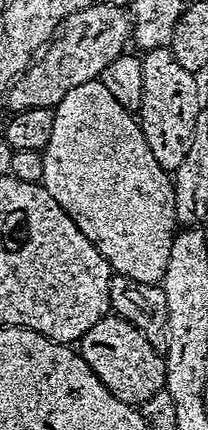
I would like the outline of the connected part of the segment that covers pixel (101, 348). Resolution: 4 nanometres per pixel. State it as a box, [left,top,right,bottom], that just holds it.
[78,313,168,406]

